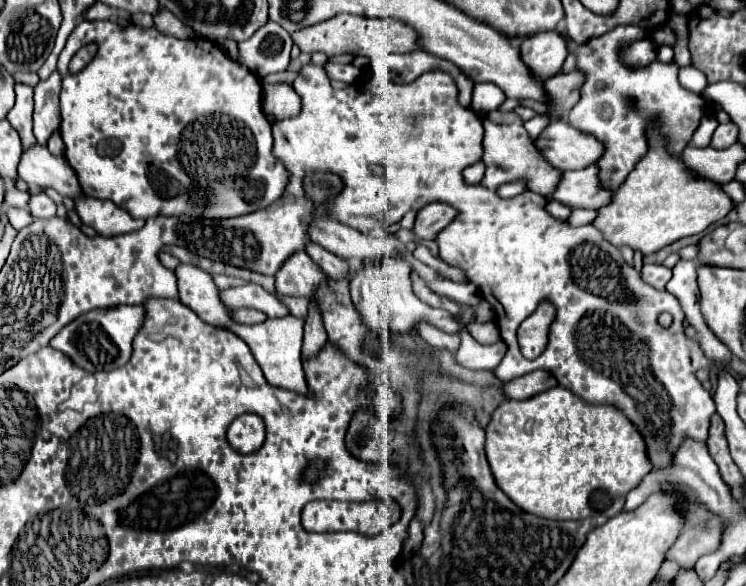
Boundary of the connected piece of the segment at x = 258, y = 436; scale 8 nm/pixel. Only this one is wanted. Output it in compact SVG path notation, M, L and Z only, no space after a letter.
M245 413L235 419L227 431L229 445L239 453L253 453L261 449L265 441L265 423L255 413Z

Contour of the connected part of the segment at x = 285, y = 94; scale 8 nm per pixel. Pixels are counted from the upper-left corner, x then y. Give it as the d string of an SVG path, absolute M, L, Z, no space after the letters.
M287 83L263 85L263 109L273 121L293 117L299 111L299 95L295 95Z

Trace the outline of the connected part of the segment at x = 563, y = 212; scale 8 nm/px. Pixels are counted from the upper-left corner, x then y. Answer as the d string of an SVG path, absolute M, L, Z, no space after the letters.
M555 200L548 201L545 209L551 216L561 220L567 219L572 212L571 208Z

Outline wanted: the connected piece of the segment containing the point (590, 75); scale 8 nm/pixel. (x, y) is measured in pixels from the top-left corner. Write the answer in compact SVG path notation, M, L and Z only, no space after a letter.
M617 25L605 35L591 39L583 45L573 45L569 41L569 51L577 53L577 69L583 69L587 81L583 83L583 97L569 113L569 123L599 137L607 145L607 153L599 159L599 177L617 189L625 177L631 173L633 165L647 153L647 123L657 119L663 123L663 135L667 139L667 149L671 153L681 153L699 127L699 121L705 113L705 99L697 93L681 87L677 73L679 65L651 61L645 67L627 67L621 63L621 49L633 41L645 39L647 31L635 25Z

